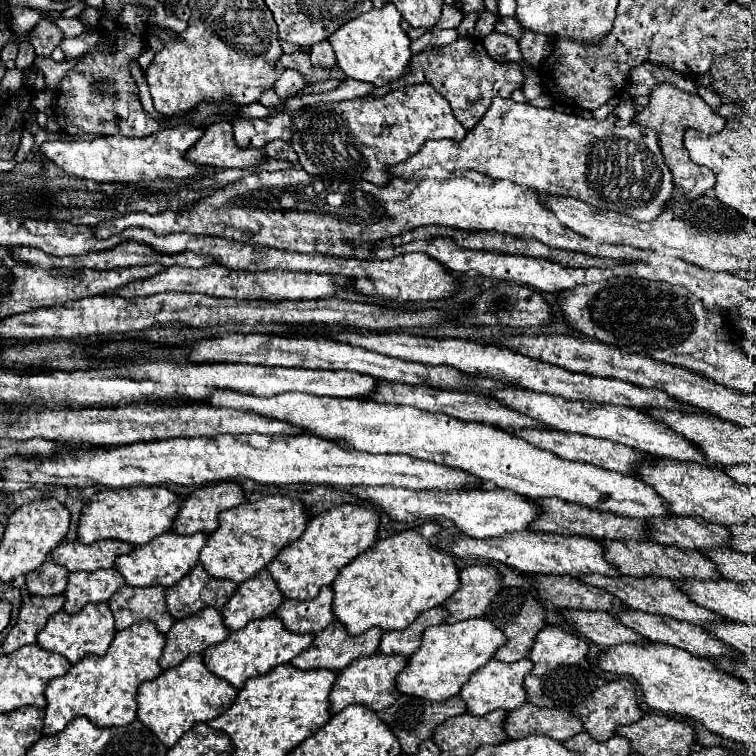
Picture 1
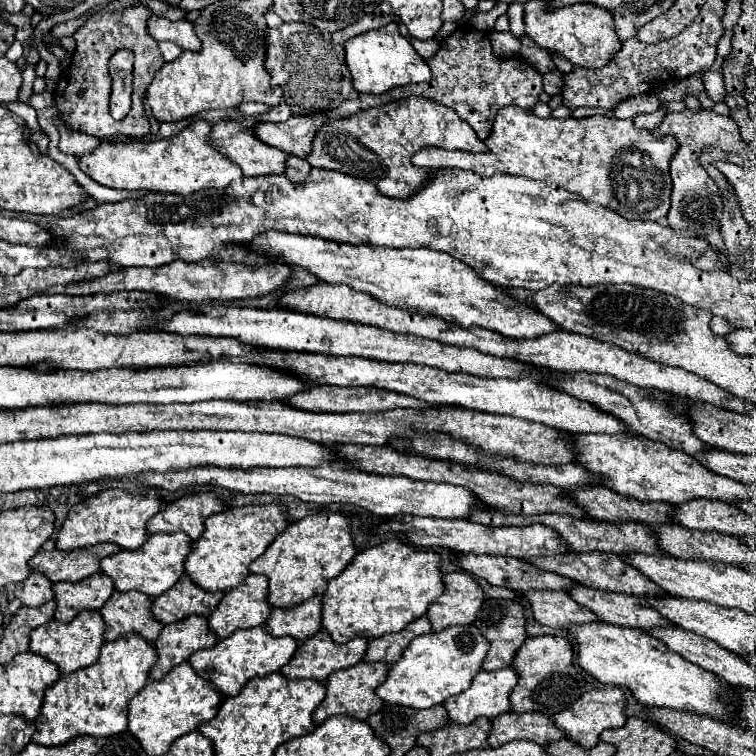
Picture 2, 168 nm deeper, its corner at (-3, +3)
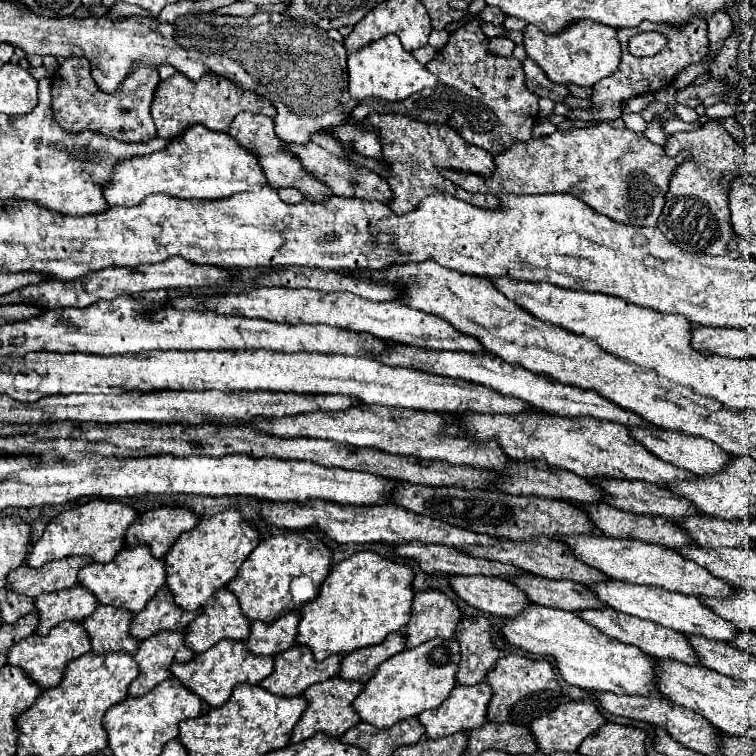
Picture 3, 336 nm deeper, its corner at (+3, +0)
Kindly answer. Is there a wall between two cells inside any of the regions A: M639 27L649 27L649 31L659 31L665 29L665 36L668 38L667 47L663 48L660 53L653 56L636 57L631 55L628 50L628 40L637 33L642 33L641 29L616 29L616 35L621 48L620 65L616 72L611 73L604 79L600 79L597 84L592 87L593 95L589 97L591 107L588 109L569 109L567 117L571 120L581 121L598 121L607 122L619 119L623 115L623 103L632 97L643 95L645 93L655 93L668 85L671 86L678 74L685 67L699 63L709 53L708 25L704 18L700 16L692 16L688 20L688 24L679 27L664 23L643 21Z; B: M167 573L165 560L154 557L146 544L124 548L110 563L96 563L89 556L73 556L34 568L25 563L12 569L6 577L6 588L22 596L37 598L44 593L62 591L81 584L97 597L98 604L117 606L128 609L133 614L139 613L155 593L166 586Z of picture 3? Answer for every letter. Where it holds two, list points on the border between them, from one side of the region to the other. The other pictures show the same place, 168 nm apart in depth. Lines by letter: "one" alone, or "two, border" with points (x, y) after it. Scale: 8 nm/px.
A: one
B: two, border (93, 562), (86, 564), (77, 573), (78, 583)

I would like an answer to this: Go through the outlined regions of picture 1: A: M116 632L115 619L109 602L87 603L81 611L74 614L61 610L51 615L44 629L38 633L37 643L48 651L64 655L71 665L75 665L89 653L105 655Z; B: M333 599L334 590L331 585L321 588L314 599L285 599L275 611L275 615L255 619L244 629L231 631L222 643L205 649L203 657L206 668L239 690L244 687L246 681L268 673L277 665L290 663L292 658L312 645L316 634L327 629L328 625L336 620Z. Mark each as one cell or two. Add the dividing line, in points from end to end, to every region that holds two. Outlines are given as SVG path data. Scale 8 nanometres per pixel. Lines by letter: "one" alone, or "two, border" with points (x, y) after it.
A: one
B: two, border (275, 615), (295, 632), (313, 632), (315, 634)

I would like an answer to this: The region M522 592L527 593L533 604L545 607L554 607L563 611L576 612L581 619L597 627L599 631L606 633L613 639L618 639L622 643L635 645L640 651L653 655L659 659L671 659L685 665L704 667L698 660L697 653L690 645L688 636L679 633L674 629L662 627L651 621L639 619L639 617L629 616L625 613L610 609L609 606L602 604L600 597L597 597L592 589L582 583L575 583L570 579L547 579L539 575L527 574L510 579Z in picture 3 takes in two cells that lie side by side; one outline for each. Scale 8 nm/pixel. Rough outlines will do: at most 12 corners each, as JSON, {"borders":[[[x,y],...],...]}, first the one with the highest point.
{"borders":[[[527,574],[510,580],[533,604],[572,612],[606,607],[587,585]],[[576,612],[622,643],[659,659],[704,667],[688,636],[639,617]]]}

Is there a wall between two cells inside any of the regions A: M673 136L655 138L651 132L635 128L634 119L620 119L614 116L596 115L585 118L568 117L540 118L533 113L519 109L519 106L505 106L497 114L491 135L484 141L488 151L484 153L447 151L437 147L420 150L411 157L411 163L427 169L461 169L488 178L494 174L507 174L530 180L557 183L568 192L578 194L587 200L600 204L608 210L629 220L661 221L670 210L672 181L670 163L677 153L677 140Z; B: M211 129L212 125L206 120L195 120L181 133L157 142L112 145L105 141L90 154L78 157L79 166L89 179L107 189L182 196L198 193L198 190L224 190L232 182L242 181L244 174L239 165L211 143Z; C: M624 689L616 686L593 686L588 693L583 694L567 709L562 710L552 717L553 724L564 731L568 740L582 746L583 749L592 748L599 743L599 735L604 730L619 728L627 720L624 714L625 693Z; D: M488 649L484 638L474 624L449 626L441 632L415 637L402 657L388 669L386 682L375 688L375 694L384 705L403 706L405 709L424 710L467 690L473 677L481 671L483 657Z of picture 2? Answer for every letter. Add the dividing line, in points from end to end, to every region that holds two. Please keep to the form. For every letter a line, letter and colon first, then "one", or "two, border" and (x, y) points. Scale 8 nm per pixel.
A: one
B: one
C: one
D: one

